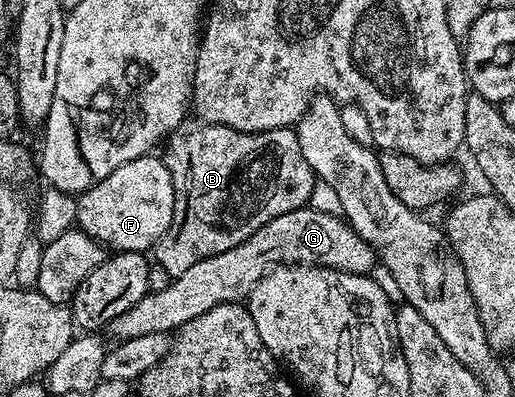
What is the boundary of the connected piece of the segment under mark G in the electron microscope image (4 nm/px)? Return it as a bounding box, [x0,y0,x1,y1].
[111,205,375,340]

